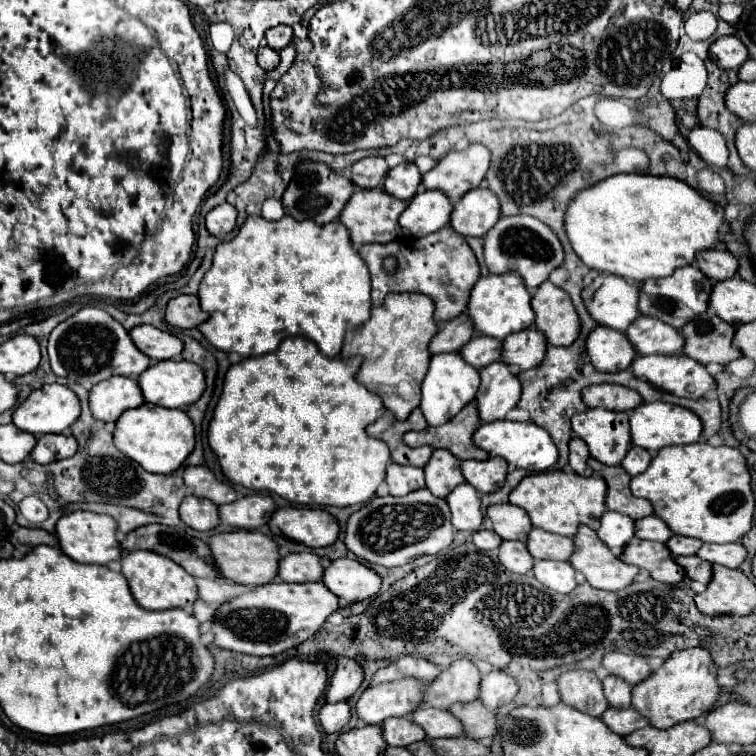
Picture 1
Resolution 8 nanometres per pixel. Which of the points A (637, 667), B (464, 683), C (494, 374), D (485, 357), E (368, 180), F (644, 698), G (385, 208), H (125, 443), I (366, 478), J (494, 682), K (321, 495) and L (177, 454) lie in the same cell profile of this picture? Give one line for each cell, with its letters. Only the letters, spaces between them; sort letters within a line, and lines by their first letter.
A
B
C
D
E
F
G
H L
I K
J

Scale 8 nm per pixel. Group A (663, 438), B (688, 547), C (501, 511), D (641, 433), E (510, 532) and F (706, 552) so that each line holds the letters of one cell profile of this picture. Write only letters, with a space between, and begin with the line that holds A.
A D
B
C E
F

